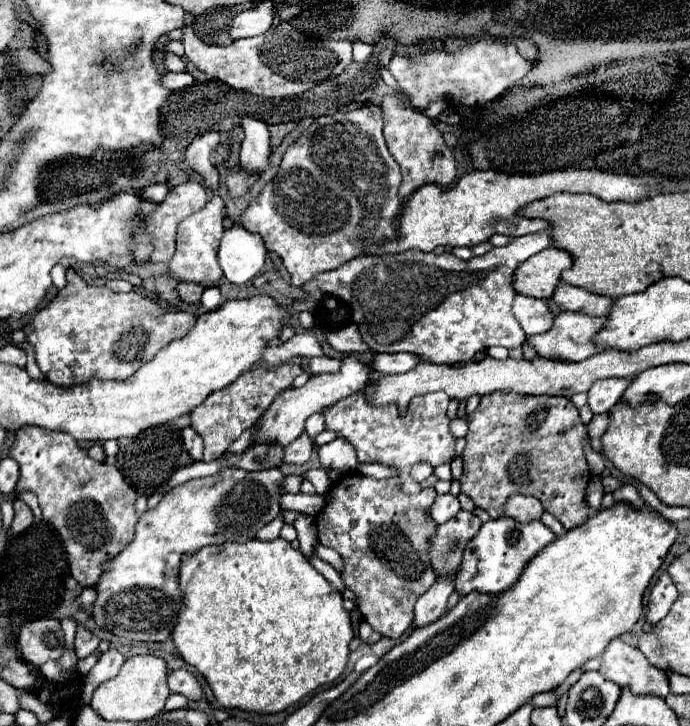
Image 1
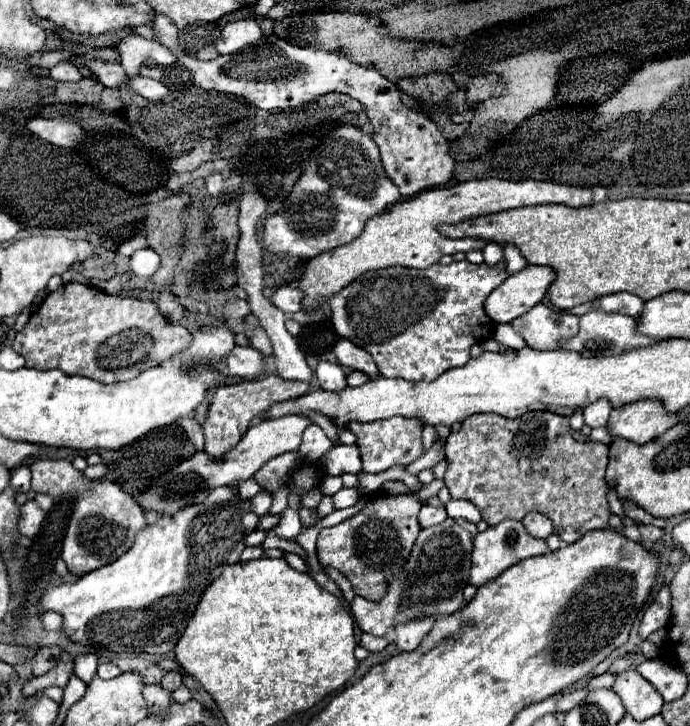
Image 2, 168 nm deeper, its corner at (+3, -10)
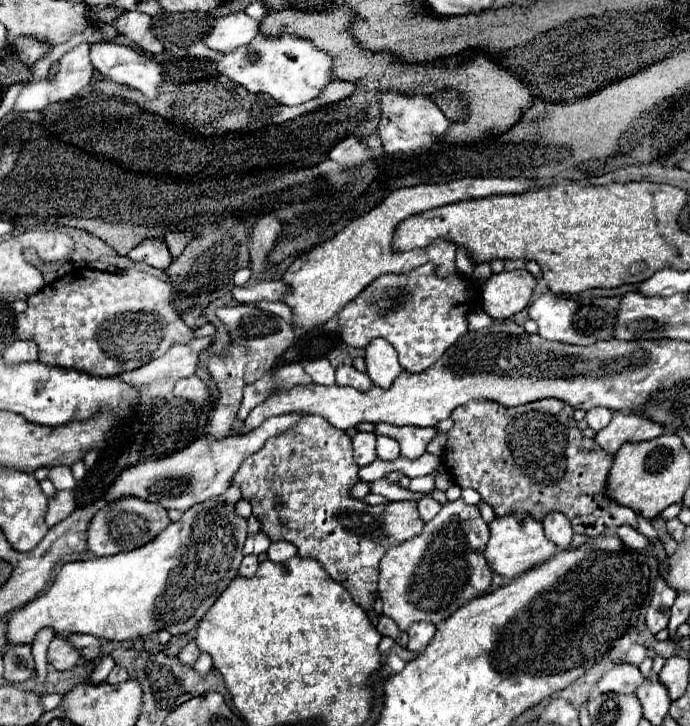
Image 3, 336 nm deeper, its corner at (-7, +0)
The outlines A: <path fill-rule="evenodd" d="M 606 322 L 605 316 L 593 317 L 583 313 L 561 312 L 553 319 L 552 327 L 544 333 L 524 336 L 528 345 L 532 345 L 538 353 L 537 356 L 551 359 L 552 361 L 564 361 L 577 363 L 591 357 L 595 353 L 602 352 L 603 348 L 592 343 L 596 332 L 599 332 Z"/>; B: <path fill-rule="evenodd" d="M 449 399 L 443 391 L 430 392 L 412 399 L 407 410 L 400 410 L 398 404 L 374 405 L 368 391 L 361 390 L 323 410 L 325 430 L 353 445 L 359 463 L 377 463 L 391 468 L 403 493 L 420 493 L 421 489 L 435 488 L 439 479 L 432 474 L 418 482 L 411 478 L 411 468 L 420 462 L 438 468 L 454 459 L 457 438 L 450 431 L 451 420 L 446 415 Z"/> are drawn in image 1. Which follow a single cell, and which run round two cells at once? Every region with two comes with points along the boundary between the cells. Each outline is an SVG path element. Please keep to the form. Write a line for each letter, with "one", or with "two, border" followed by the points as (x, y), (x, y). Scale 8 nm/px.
A: one
B: one

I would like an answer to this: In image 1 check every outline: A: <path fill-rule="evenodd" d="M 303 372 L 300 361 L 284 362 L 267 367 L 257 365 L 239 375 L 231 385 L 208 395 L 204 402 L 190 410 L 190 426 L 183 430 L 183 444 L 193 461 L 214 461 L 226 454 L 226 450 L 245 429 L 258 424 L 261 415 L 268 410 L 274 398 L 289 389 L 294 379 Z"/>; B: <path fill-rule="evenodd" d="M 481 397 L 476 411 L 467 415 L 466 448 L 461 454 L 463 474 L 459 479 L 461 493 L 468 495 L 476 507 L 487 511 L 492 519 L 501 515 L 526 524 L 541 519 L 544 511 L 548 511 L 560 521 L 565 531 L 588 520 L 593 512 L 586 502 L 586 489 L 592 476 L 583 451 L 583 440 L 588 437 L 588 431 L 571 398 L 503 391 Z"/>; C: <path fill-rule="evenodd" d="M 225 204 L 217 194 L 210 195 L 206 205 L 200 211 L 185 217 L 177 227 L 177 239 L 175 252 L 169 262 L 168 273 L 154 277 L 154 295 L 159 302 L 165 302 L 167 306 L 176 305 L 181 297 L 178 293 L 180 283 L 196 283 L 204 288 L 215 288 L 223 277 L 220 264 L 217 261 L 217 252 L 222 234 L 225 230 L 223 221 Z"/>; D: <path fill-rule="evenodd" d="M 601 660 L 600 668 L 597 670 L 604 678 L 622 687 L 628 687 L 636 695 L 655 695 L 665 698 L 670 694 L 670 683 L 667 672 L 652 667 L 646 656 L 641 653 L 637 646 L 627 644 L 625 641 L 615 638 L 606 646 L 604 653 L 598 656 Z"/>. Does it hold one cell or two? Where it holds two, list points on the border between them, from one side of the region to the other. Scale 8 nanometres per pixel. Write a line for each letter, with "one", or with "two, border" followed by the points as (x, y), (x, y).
A: two, border (190, 426), (202, 440), (203, 459)
B: two, border (544, 510), (534, 496), (514, 492), (503, 503), (500, 514)
C: one
D: one

